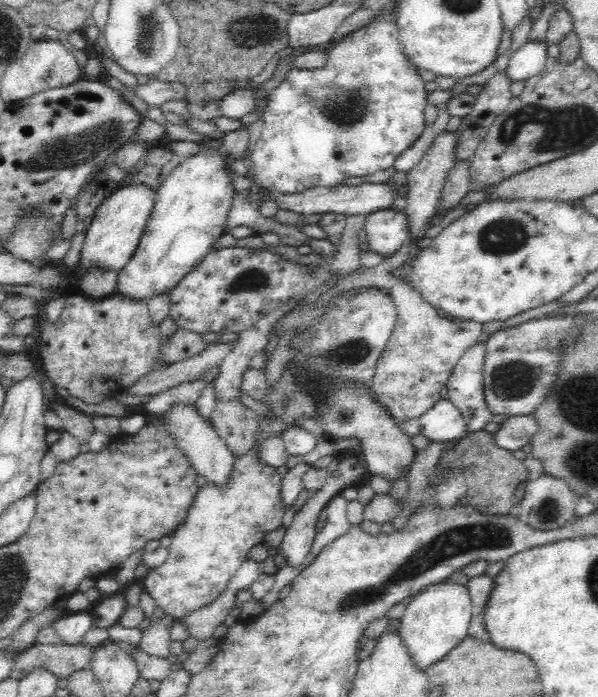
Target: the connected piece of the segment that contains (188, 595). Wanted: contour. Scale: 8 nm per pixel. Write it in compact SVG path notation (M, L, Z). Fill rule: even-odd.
M260 421L258 424L258 438L256 438L256 446L246 454L246 456L242 456L242 458L236 458L234 460L234 472L232 472L232 478L230 478L230 482L226 484L226 486L212 486L209 482L206 482L205 485L200 485L198 490L198 494L196 494L196 498L194 498L194 502L192 506L190 506L189 516L187 520L176 528L176 531L172 533L172 545L169 547L169 556L166 562L157 568L154 568L152 572L148 572L147 576L144 576L144 580L139 580L138 582L142 585L141 589L143 592L146 592L158 609L163 610L170 618L173 620L186 618L186 616L190 616L198 610L198 608L202 608L204 606L208 606L208 604L214 603L222 594L222 592L226 591L229 588L230 582L235 578L235 572L240 569L240 566L248 560L248 552L250 552L250 548L254 548L256 544L260 544L263 538L267 533L273 532L281 528L282 517L285 514L285 508L282 504L282 499L280 498L280 489L281 489L281 478L280 474L276 471L276 468L272 468L271 466L263 466L263 464L259 464L257 462L257 444L266 436L271 435L272 433L280 433L289 426L286 423L282 423L282 421Z

